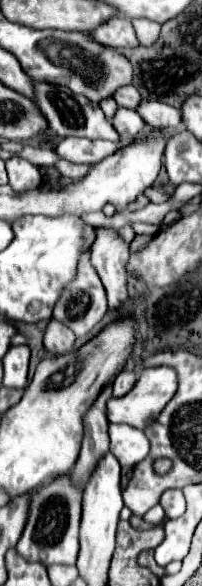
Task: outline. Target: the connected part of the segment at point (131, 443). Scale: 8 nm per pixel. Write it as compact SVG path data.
M110 423L108 433L110 433L110 453L120 461L122 467L136 465L150 451L150 443L140 429Z

